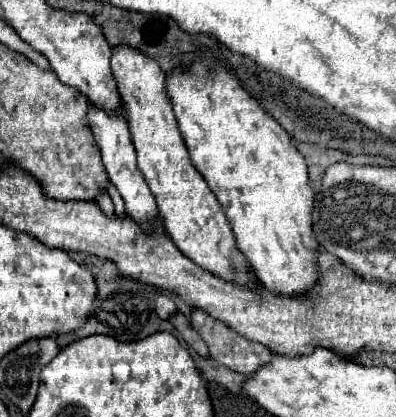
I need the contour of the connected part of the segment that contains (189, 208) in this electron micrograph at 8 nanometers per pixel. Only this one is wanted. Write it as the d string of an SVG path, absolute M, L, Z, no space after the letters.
M128 45L114 49L112 73L124 101L130 135L138 153L138 167L156 197L168 237L172 237L176 247L202 269L208 269L212 275L224 281L232 281L238 287L246 287L252 279L248 275L250 265L238 251L234 235L230 235L230 223L222 205L204 181L202 173L190 161L184 137L172 111L170 97L166 93L166 75L154 59Z

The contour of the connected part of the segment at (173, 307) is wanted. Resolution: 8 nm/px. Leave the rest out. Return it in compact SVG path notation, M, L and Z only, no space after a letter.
M156 295L156 313L162 317L162 319L170 319L174 313L178 311L178 305L166 297L166 295Z

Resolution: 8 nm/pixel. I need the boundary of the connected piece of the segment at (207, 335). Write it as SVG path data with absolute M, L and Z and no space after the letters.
M198 307L192 309L190 323L206 341L212 359L236 373L252 375L272 359L272 351L266 345L248 341L226 323L210 317Z

